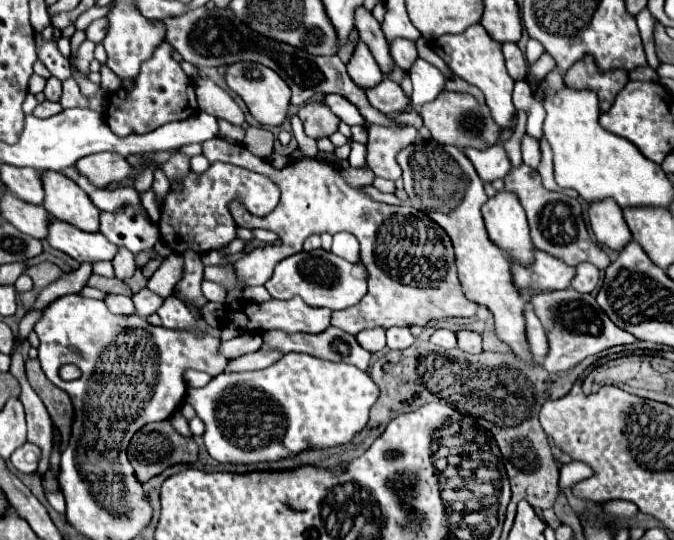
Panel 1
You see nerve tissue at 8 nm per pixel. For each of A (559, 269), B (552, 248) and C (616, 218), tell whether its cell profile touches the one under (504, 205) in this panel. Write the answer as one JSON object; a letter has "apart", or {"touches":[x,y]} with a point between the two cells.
{"A":{"touches":[525,265]},"B":{"touches":[525,216]},"C":"apart"}

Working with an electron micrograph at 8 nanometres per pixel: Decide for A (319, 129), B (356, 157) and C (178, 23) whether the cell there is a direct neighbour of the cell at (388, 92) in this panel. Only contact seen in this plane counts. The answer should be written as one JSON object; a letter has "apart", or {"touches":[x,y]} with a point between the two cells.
{"A":"apart","B":"apart","C":{"touches":[373,106]}}

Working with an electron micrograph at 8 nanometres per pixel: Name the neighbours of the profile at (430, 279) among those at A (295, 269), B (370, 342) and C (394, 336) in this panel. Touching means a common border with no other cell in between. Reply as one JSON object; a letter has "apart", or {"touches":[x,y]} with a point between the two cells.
{"A":{"touches":[362,296]},"B":{"touches":[371,328]},"C":{"touches":[398,326]}}

